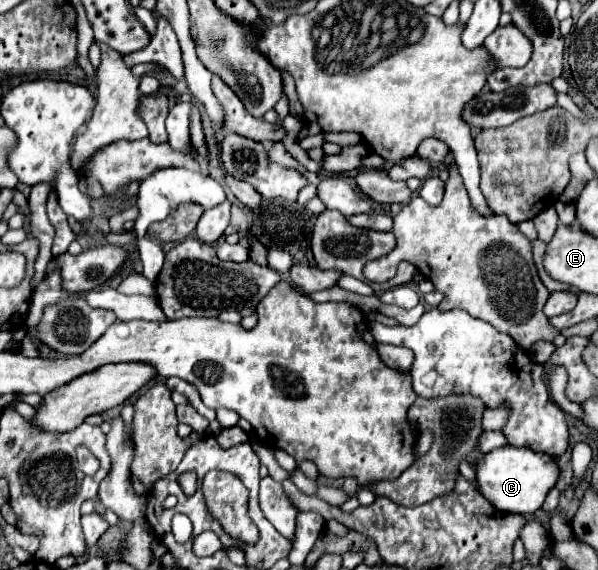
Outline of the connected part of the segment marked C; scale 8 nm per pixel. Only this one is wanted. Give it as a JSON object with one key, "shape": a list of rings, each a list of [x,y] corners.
{"shape":[[[505,445],[497,447],[495,451],[489,451],[479,459],[479,463],[475,465],[475,479],[479,493],[499,511],[531,515],[543,505],[549,489],[555,487],[559,479],[559,469],[557,461],[551,459],[549,455]]]}

